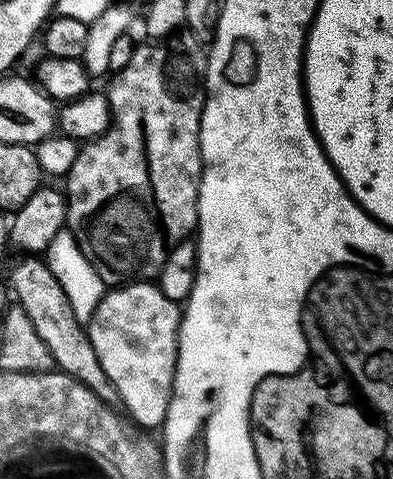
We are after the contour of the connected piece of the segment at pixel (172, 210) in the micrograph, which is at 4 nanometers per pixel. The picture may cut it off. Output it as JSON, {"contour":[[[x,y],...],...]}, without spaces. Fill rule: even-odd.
{"contour":[[[177,31],[171,37],[157,40],[155,43],[137,44],[134,55],[130,55],[130,63],[126,67],[115,70],[111,74],[112,82],[106,86],[108,105],[112,109],[112,124],[100,137],[92,141],[83,142],[79,146],[74,167],[70,167],[66,178],[66,196],[68,199],[67,232],[74,235],[82,255],[90,259],[94,271],[104,280],[105,286],[119,287],[125,283],[138,281],[151,282],[159,278],[162,267],[170,255],[170,251],[179,241],[185,240],[188,233],[197,228],[196,212],[198,211],[198,199],[200,198],[200,175],[204,171],[204,160],[200,158],[200,120],[204,110],[204,72],[208,69],[208,53],[205,42],[198,40],[195,35],[187,31]]]}

